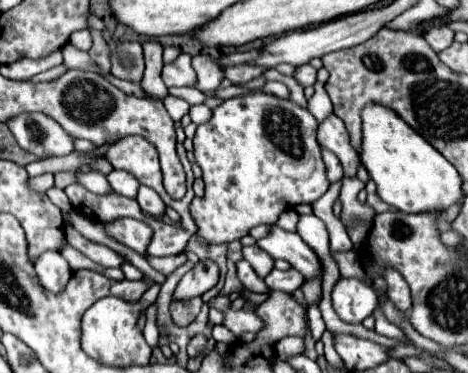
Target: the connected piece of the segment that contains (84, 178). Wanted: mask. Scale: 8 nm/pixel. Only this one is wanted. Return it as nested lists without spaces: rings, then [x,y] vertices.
[[[79,172],[77,173],[77,180],[89,191],[99,195],[105,195],[113,191],[106,179],[106,176],[100,172]]]

